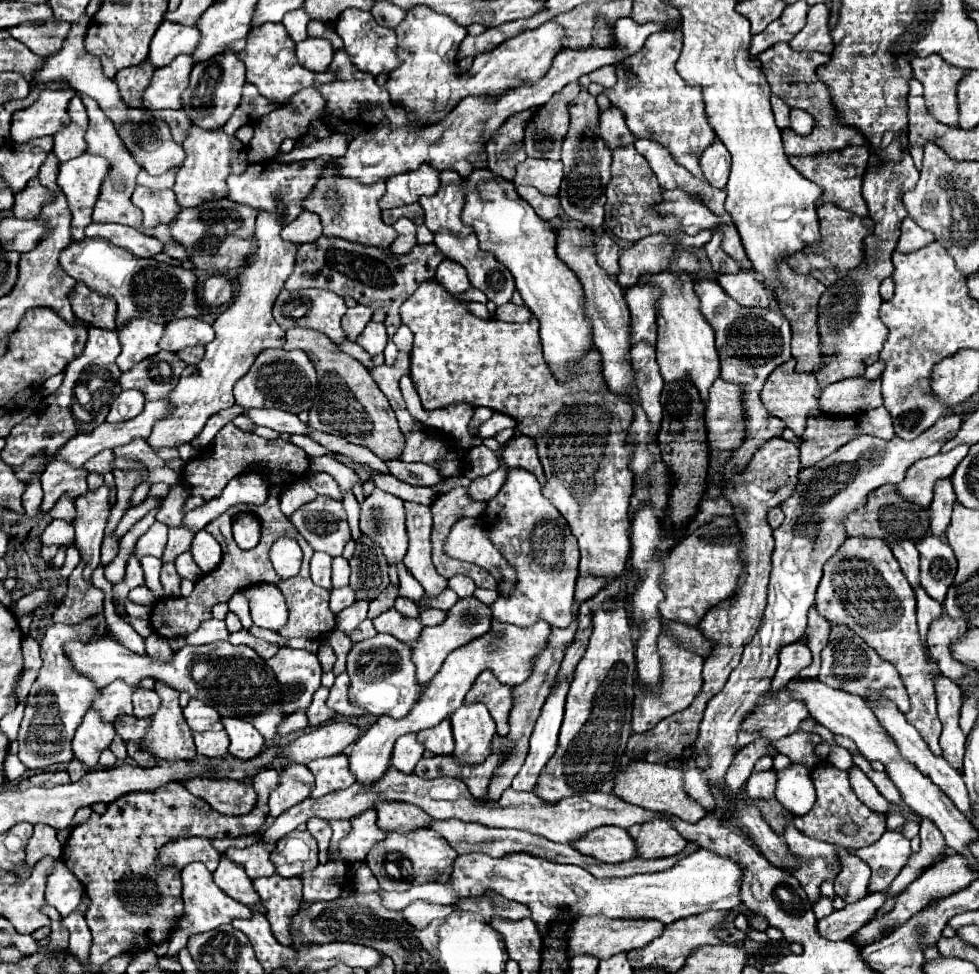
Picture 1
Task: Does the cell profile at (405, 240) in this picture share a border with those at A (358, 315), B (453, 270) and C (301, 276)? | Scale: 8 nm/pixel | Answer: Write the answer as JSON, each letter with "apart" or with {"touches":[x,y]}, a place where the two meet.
{"A":"apart","B":"apart","C":{"touches":[396,254]}}

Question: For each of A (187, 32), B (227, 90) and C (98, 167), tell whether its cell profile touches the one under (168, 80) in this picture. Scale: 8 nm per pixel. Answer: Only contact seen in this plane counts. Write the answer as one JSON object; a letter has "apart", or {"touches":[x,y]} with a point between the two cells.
{"A":{"touches":[173,59]},"B":{"touches":[187,86]},"C":"apart"}

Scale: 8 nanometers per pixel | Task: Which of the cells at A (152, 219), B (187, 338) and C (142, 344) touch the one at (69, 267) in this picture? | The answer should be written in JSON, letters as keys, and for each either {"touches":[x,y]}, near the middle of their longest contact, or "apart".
{"A":"apart","B":{"touches":[182,317]},"C":{"touches":[141,317]}}

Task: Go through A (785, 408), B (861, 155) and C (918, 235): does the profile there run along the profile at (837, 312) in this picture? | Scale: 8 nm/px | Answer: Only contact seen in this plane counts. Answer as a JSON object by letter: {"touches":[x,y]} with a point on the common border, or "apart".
{"A":{"touches":[817,381]},"B":{"touches":[862,184]},"C":{"touches":[900,232]}}

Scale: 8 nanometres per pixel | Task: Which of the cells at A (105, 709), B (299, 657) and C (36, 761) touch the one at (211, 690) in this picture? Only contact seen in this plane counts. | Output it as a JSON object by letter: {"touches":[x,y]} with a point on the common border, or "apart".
{"A":{"touches":[122,680]},"B":{"touches":[278,684]},"C":{"touches":[73,664]}}

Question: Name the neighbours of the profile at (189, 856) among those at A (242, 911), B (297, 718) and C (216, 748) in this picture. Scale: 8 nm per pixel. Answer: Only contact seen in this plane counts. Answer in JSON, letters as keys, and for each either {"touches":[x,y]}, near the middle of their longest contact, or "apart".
{"A":{"touches":[199,861]},"B":"apart","C":"apart"}

